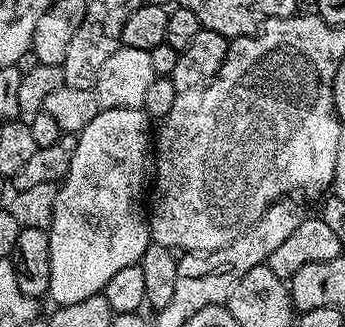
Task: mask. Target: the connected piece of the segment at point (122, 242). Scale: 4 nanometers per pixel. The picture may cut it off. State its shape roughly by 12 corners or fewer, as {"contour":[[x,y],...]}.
{"contour":[[101,110],[57,189],[49,299],[137,265],[145,110]]}

